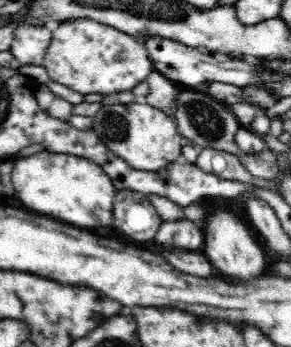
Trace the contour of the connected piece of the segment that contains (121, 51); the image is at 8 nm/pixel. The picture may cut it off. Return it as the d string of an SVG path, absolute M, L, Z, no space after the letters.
M74 19L52 27L51 41L43 67L46 68L50 81L64 84L84 96L92 92L106 96L110 93L131 90L155 70L142 40L92 19Z

